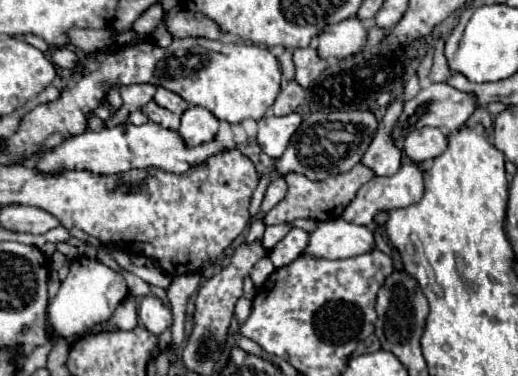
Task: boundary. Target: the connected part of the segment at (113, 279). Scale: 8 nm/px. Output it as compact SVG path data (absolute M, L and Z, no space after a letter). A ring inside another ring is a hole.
M81 256L71 262L69 276L61 282L61 288L59 288L55 300L49 304L47 318L49 318L51 326L55 328L55 332L60 333L62 338L80 335L87 332L89 328L93 328L95 324L107 322L113 316L115 308L127 296L129 296L129 288L125 284L123 276L119 276L117 272L111 272L111 268L101 264L99 260Z

